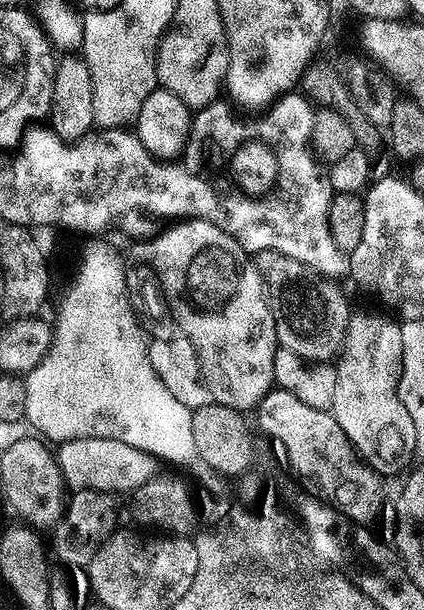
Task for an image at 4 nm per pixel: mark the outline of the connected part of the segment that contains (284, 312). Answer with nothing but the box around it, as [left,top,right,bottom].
[253,249,352,363]

